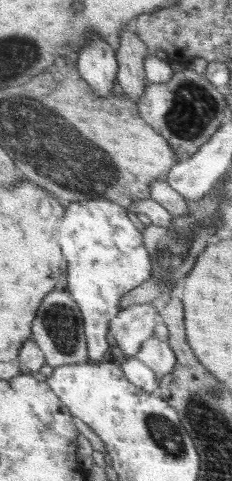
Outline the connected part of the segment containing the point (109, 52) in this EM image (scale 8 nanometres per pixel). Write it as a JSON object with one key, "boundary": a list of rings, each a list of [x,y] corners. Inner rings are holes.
{"boundary":[[[96,36],[87,38],[76,64],[80,76],[90,86],[94,94],[107,98],[116,84],[120,64],[116,52],[102,39]]]}

